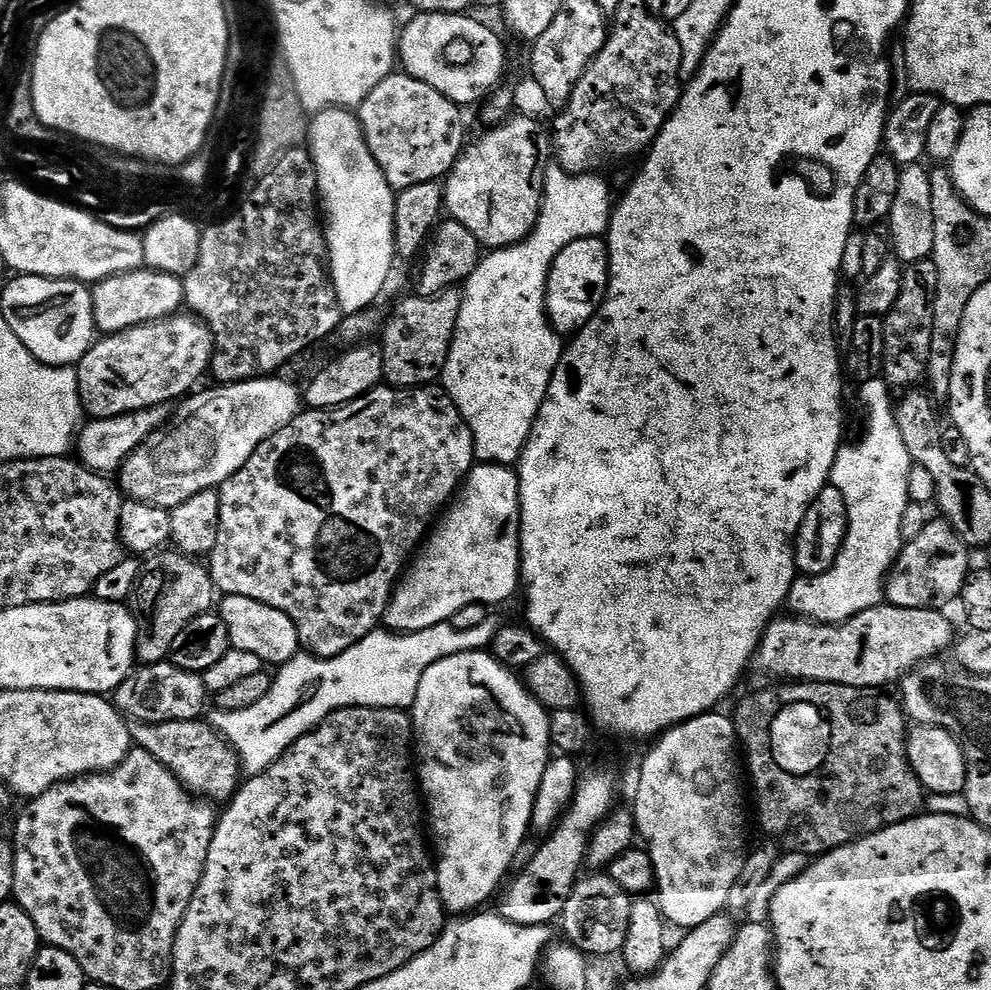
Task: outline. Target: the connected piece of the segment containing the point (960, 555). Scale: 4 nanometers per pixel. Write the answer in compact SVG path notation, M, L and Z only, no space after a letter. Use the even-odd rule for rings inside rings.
M936 518L916 537L905 543L899 560L891 573L886 596L893 600L900 610L944 610L952 599L963 593L965 584L970 579L970 548L952 525Z

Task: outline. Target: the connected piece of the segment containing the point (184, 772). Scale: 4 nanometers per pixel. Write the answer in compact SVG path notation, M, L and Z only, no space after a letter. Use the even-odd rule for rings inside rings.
M200 720L166 724L137 723L132 728L132 738L162 767L168 769L189 793L197 797L206 796L200 798L207 798L212 802L224 799L227 801L234 797L241 787L241 760L224 736L216 728L205 724Z

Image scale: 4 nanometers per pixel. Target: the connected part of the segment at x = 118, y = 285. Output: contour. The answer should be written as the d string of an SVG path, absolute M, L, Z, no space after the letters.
M137 270L122 276L111 276L95 285L92 309L97 333L113 334L130 331L153 322L163 322L179 313L185 303L184 280L163 271Z

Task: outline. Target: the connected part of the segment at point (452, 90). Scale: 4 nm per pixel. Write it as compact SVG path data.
M422 12L413 17L405 28L403 25L398 36L398 60L402 68L404 64L403 71L407 75L413 76L418 82L424 82L426 86L432 86L430 80L434 76L440 76L444 82L442 95L461 106L476 104L480 99L483 101L501 87L500 79L504 76L504 44L482 21L475 20L472 14L456 15L450 12Z

